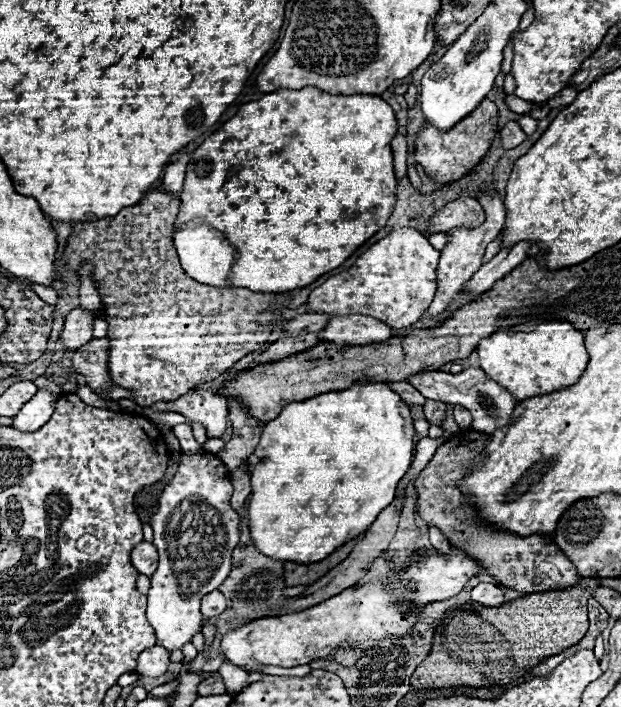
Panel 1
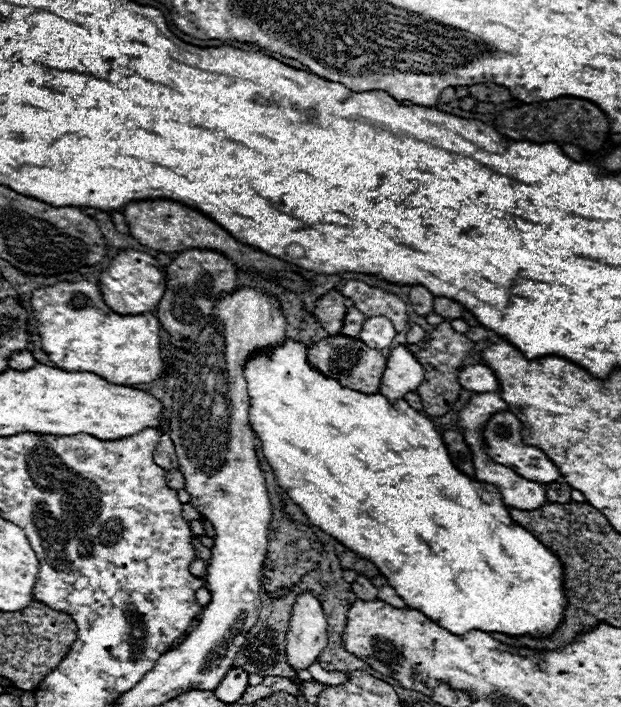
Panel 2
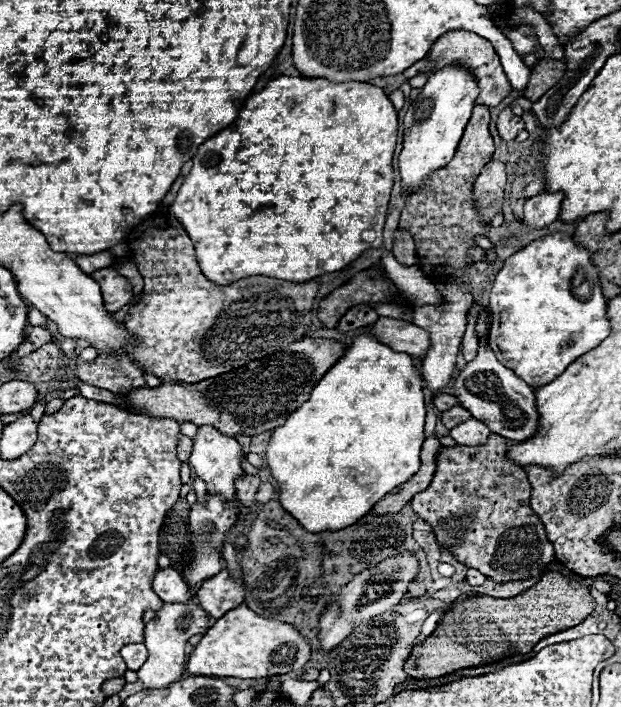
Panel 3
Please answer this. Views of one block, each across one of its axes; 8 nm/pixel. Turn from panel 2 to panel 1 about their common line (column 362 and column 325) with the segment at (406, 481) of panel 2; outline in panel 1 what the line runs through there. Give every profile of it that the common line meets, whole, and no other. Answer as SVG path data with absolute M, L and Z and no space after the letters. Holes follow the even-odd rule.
M386 382L354 384L342 392L326 392L324 396L314 396L302 404L288 404L262 432L260 442L254 448L260 462L250 474L252 496L248 502L248 528L254 546L262 554L282 562L298 560L298 564L314 564L314 560L324 560L334 548L364 534L378 512L394 500L396 484L412 462L414 420L408 406Z

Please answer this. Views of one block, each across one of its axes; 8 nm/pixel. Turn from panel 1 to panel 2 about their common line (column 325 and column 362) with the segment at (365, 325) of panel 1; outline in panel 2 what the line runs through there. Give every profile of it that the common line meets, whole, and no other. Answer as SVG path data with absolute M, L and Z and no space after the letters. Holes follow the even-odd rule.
M376 316L376 320L366 320L360 332L360 340L370 348L386 348L396 336L396 328L384 316Z

